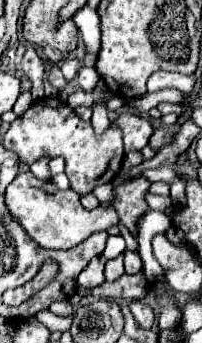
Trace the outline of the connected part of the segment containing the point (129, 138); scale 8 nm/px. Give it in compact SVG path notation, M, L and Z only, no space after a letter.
M123 112L123 114L119 114L119 118L113 124L117 128L121 128L121 132L123 132L125 152L145 148L147 142L149 142L149 136L153 134L153 124L147 118L139 116L139 114Z

